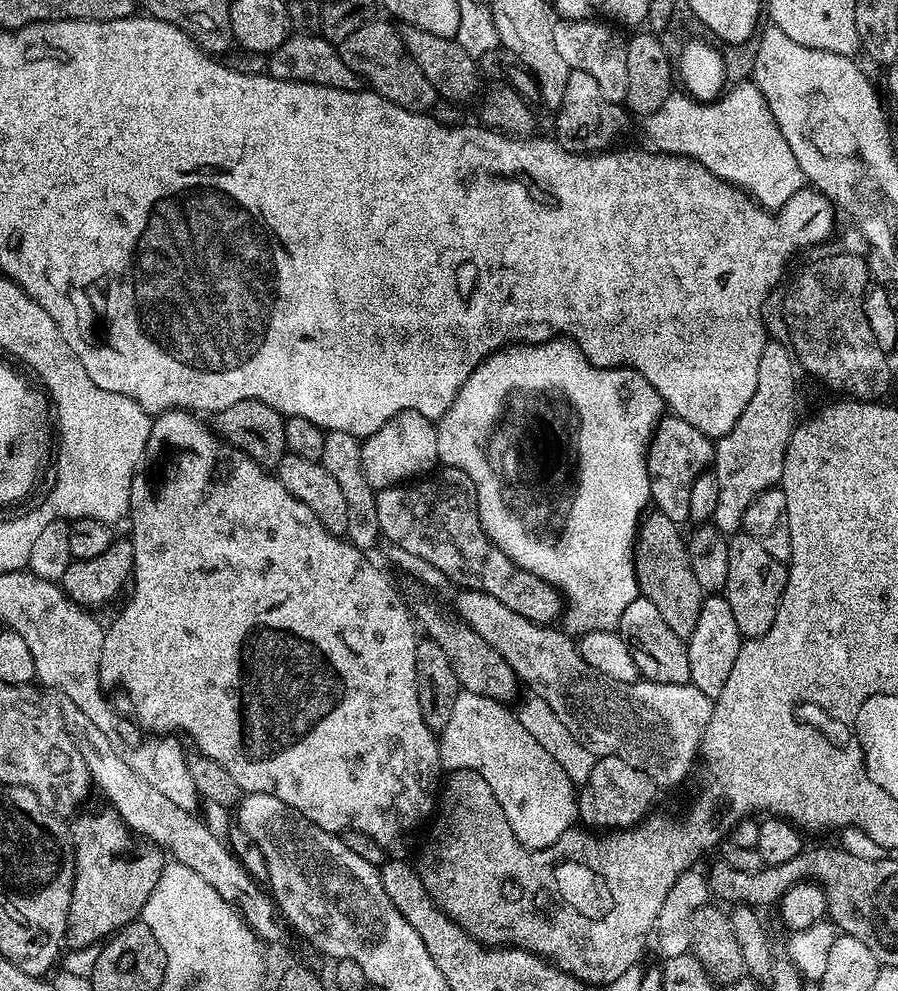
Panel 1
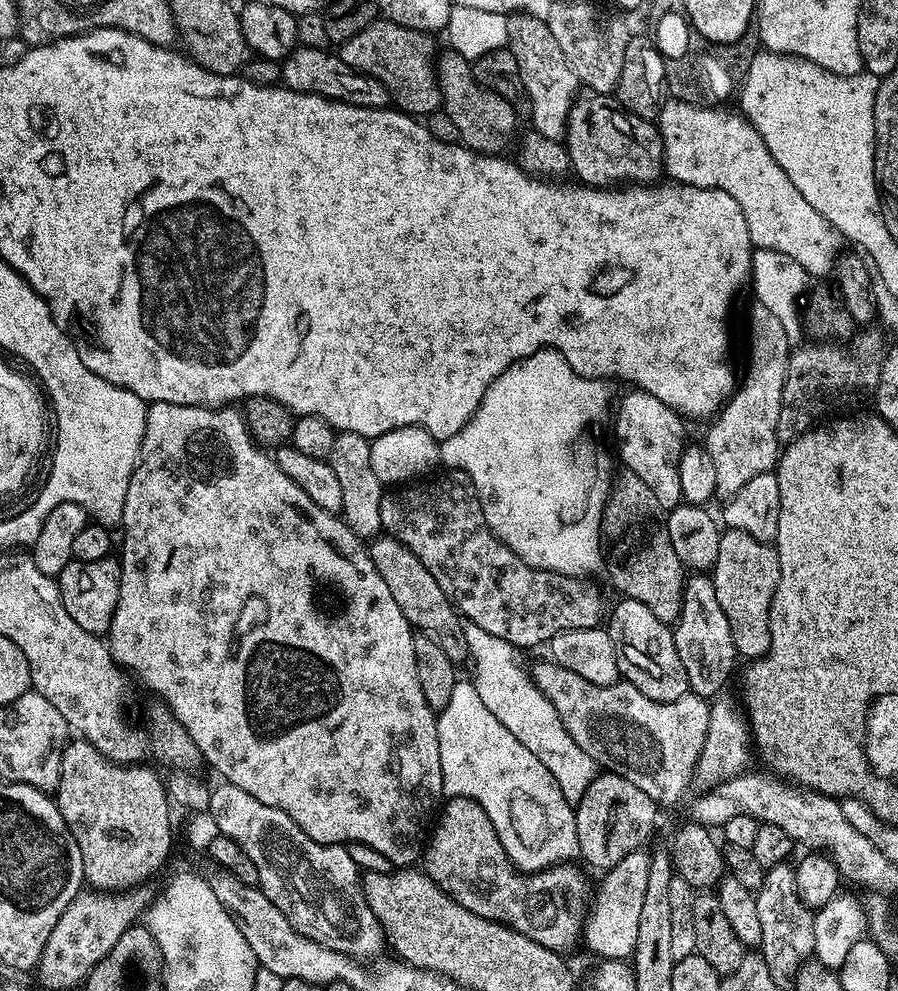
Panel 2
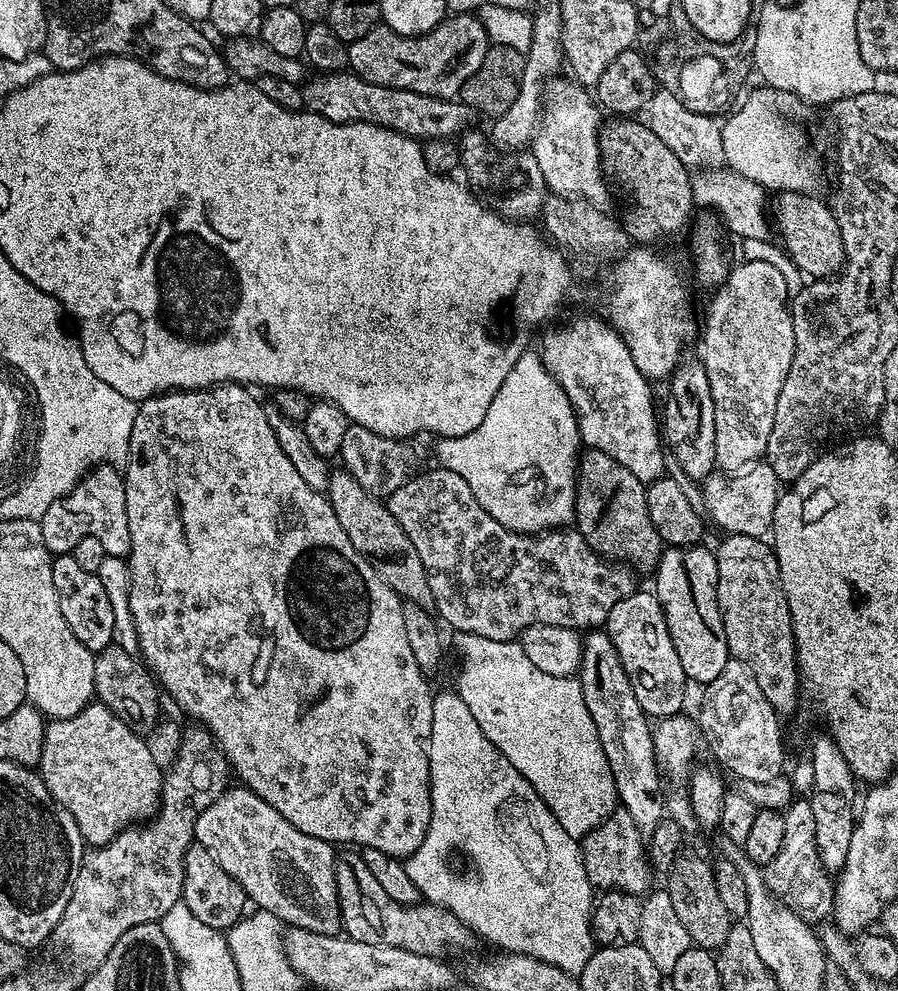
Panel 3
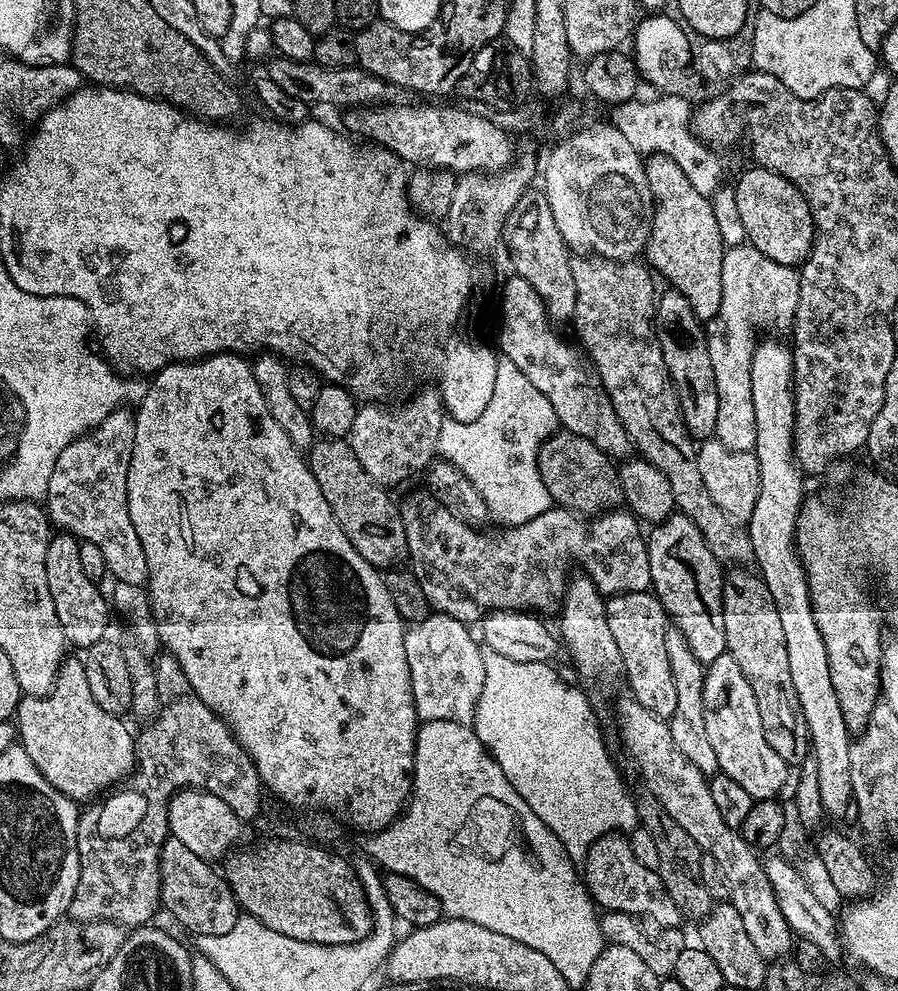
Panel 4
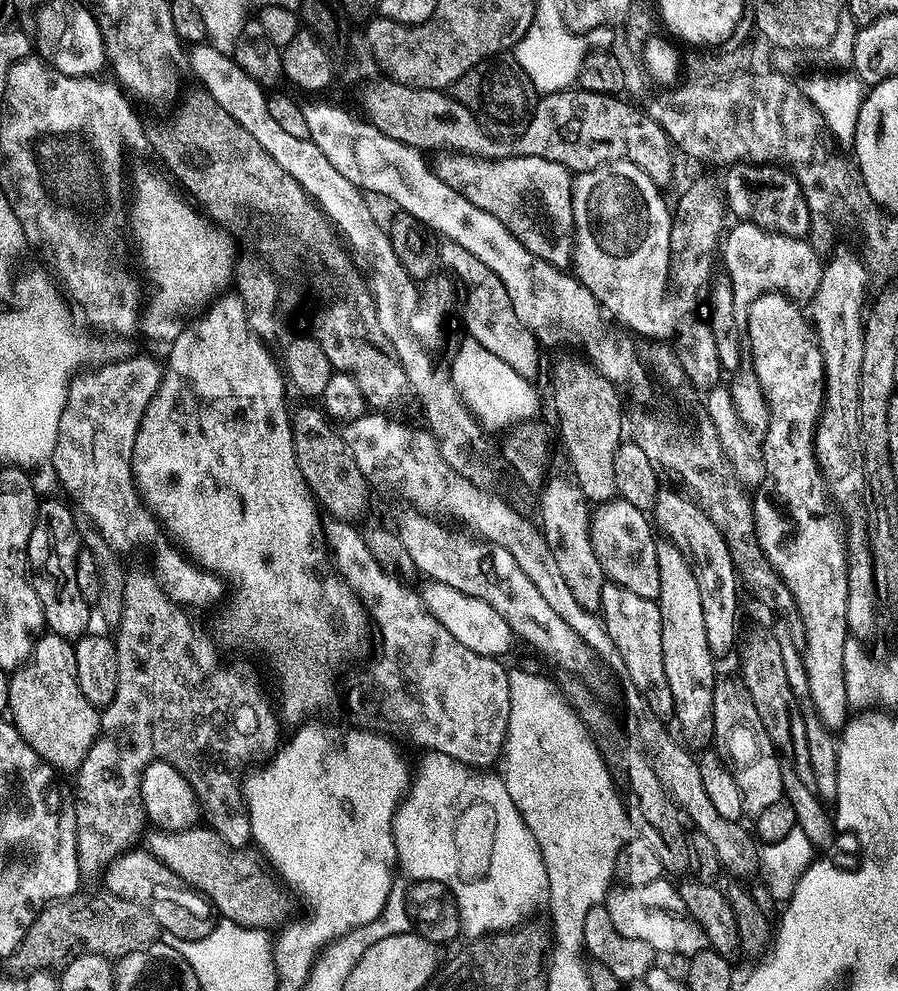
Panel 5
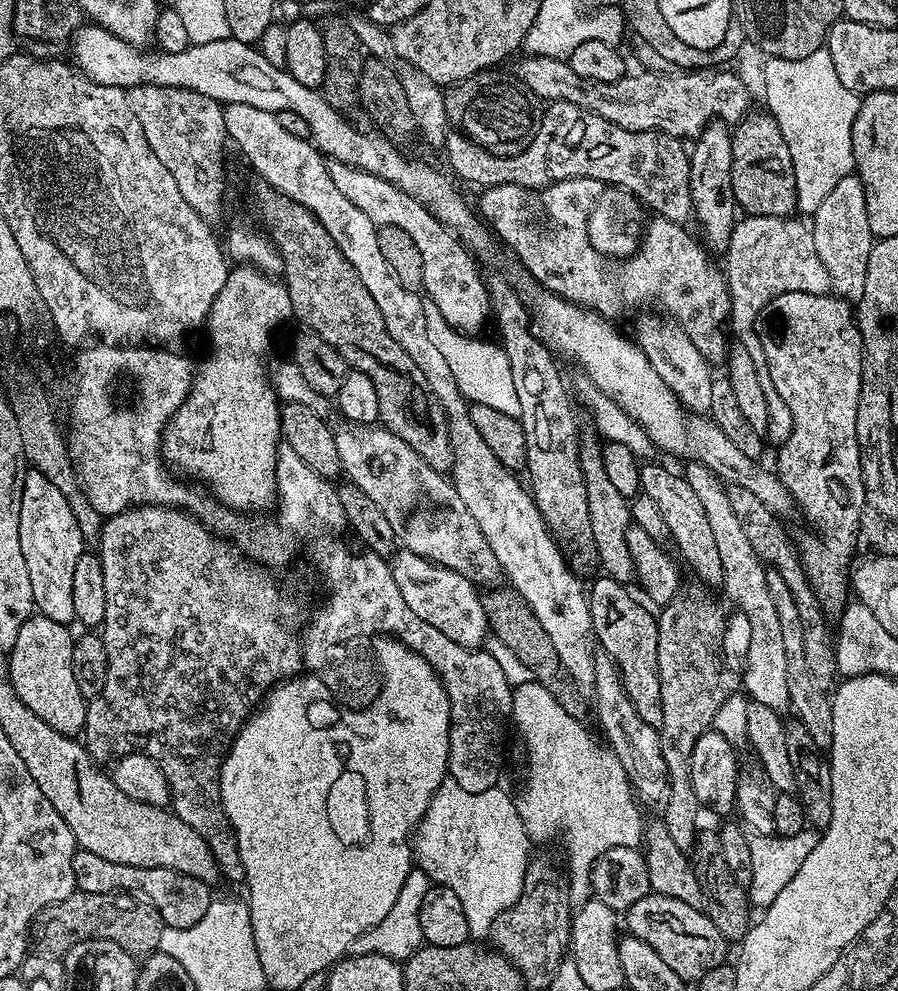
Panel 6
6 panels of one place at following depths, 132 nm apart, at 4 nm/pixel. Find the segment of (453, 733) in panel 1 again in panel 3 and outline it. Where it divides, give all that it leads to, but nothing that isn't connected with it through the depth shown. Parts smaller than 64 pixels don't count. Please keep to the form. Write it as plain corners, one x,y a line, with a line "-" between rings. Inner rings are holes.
455,690
437,691
432,698
432,709
434,710
434,722
427,743
430,782
432,783
430,786
432,817
430,826
426,830
426,838
422,838
422,846
418,846
414,855
404,860
406,874
410,874
414,886
418,886
421,897
427,903
437,904
440,908
450,910
479,939
481,936
482,939
497,944
500,947
497,949
503,950
505,953
517,952
523,956
533,956
542,962
550,962
550,966
558,966
558,970
578,974
586,966
586,962
590,960
594,951
592,934
594,889
586,874
581,841
575,836
566,834
566,830
562,830
562,826
558,826
558,818
554,818
554,814
546,806
546,802
542,802
542,798
534,790
534,786
530,786
530,782
526,782
526,778
522,778
522,774
518,774
518,770
514,770
514,766
510,766
506,757
492,745
490,738
486,738
486,734
482,734
482,726
478,726
478,722
474,722
474,714
470,714
470,706
466,706
466,702
462,702
459,692
-
455,848
460,852
465,852
472,859
472,868
476,871
476,876
455,876
452,873
448,859
451,858

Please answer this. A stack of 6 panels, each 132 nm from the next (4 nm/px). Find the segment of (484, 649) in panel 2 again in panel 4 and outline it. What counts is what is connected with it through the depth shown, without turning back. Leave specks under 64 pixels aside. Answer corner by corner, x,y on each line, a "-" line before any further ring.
485,651
484,661
486,686
482,688
482,698
478,698
476,707
476,737
496,759
510,786
522,794
526,806
550,826
569,858
574,862
583,861
590,846
603,836
637,827
635,799
631,795
628,797
628,788
608,753
604,732
596,721
597,709
588,701
583,687
567,684
551,663
517,662
489,651

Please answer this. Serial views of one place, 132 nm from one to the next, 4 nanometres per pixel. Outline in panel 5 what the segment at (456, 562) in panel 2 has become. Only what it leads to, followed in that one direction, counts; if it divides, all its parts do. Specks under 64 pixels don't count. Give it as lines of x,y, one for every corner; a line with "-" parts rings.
619,498
605,500
597,508
600,509
591,513
588,533
594,554
598,554
598,562
602,562
605,577
641,598
659,601
658,536
653,521
645,512
638,510
638,506
630,506
630,502

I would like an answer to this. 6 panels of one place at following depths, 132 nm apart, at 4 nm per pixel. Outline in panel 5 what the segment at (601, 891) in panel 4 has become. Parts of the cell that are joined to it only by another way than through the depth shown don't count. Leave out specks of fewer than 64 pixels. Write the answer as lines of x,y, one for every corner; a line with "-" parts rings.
661,878
645,884
613,887
606,897
610,922
614,922
614,930
618,930
618,934
646,942
655,953
669,952
672,956
687,958
708,947
708,939
690,914
686,902
682,902
677,885
666,881

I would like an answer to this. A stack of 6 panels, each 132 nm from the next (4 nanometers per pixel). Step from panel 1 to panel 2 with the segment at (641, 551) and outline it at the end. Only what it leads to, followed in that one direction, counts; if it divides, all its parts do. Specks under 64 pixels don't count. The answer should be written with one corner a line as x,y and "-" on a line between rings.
627,470
621,471
621,476
617,475
611,481
611,491
604,501
604,516
600,519
600,535
606,548
606,568
608,564
608,580
621,593
621,597
633,600
634,602
642,602
642,606
647,606
654,614
654,618
658,618
662,623
669,626
675,625
677,617
680,616
680,606
682,604
682,594
684,593
684,581
686,579
686,569
681,564
678,554
674,554
674,546
670,542
670,534
668,533
668,525
665,517
662,515
662,509
658,506
658,498
654,498
654,490
650,490
650,486
646,486
646,482
642,482
642,478
638,478
638,474

